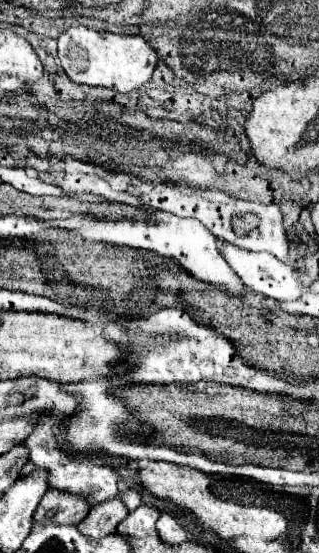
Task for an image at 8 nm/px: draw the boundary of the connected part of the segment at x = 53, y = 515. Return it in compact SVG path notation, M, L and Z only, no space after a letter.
M47 491L35 511L35 523L51 521L55 525L77 525L87 513L89 505L81 497L63 491Z

